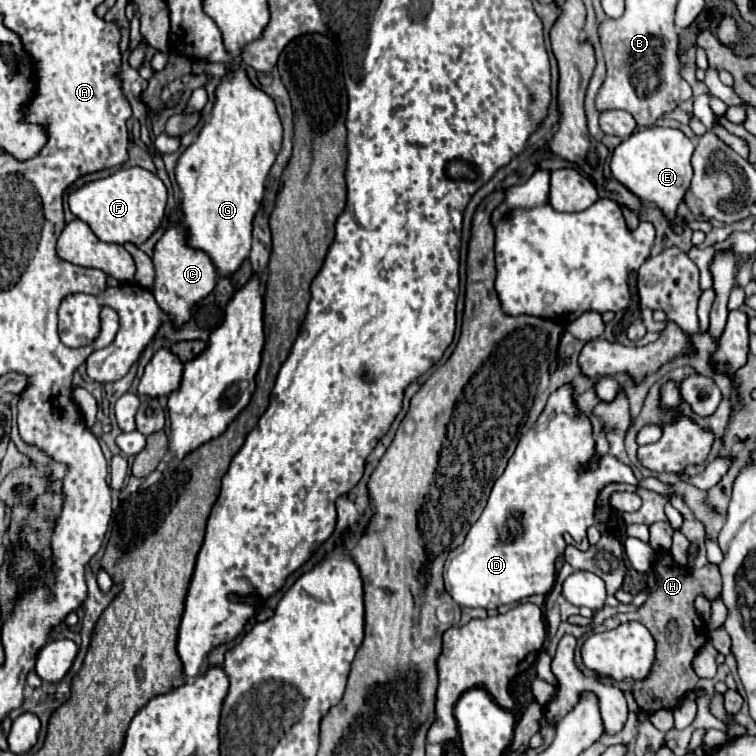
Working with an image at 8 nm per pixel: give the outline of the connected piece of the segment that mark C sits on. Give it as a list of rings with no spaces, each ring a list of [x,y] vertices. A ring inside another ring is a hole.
[[[176,212],[170,218],[170,226],[166,234],[160,238],[160,242],[156,244],[154,256],[152,256],[154,268],[156,268],[156,282],[154,282],[152,294],[158,306],[164,310],[164,314],[172,316],[172,324],[176,328],[188,322],[192,304],[198,304],[202,298],[206,298],[214,290],[214,284],[216,284],[214,264],[210,262],[210,258],[206,258],[202,250],[194,250],[186,246],[186,232],[182,230],[182,226],[178,226],[178,214],[180,212]],[[164,288],[166,288],[166,294],[164,294]]]

